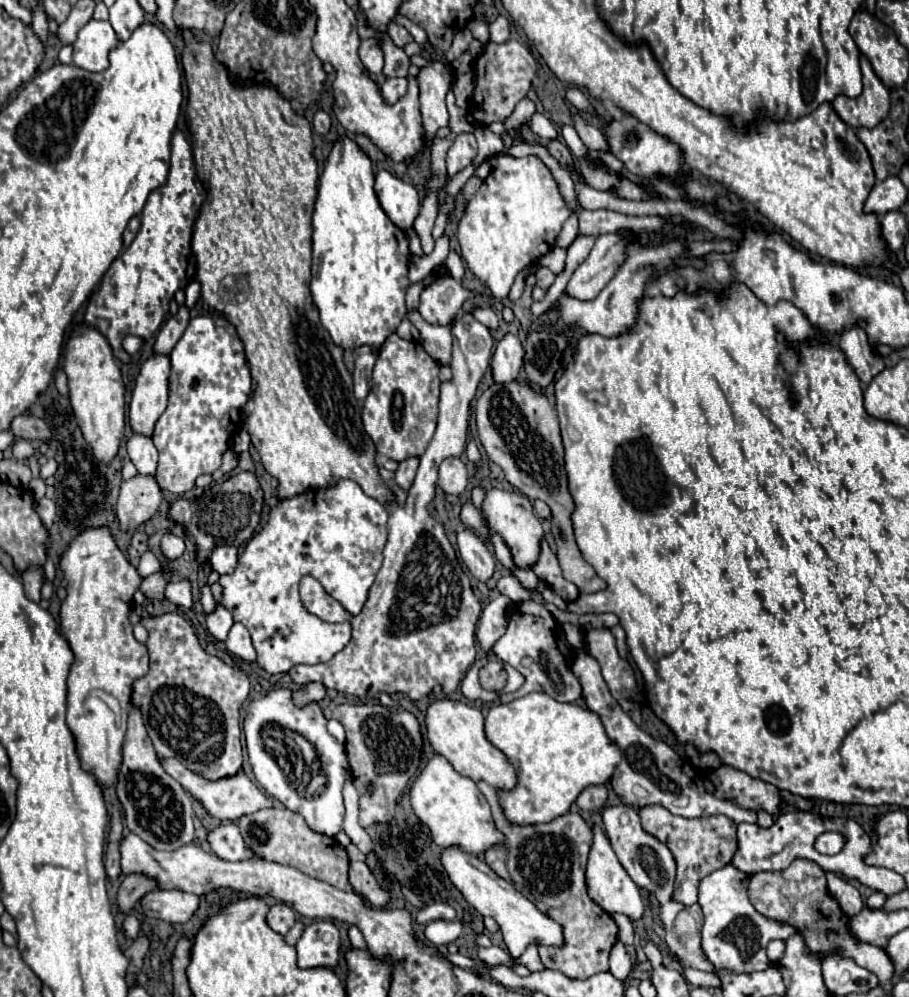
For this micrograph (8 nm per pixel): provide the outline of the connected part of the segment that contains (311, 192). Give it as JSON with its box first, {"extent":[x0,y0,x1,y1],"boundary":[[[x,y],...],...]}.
{"extent":[181,31,395,505],"boundary":[[[183,31],[185,39],[185,51],[181,57],[183,69],[185,69],[185,81],[189,87],[189,103],[187,103],[187,125],[193,137],[193,157],[195,157],[195,169],[197,177],[201,179],[205,191],[207,191],[207,201],[201,207],[201,213],[195,221],[193,229],[193,239],[191,239],[191,249],[197,257],[197,281],[201,283],[201,299],[207,303],[211,309],[223,313],[237,329],[243,345],[245,345],[245,355],[247,363],[253,375],[253,391],[249,395],[249,401],[243,407],[243,429],[251,435],[251,443],[261,455],[261,463],[267,469],[269,475],[273,475],[279,481],[277,497],[279,499],[289,499],[295,497],[307,489],[327,489],[339,483],[341,479],[353,479],[363,487],[363,491],[377,499],[381,505],[395,501],[395,493],[383,483],[379,475],[379,467],[375,463],[377,451],[375,443],[369,439],[369,435],[363,429],[361,423],[361,403],[353,395],[353,379],[351,373],[347,371],[343,363],[343,349],[333,343],[333,339],[327,335],[327,329],[319,321],[319,311],[311,299],[309,291],[309,281],[311,281],[311,215],[313,215],[313,203],[317,197],[317,179],[319,179],[319,163],[313,155],[313,137],[311,137],[311,125],[307,119],[297,117],[297,113],[291,109],[289,101],[285,101],[275,87],[271,85],[259,85],[259,87],[247,87],[239,89],[231,83],[227,69],[213,57],[211,45],[197,41],[189,31]]]}

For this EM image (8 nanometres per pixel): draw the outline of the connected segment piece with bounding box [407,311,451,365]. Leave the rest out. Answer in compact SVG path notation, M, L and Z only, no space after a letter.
M407 311L407 319L419 329L423 349L441 365L449 365L451 361L451 329L443 325L427 323L417 311Z

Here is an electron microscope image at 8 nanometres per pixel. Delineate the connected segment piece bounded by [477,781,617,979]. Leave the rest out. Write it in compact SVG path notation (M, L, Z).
M485 781L477 783L479 791L485 795L485 799L491 805L493 811L493 819L499 831L505 833L505 865L509 871L509 879L515 887L521 887L521 893L531 899L541 911L547 911L547 915L551 915L557 923L563 923L565 929L565 939L567 943L563 947L539 947L539 955L541 961L547 969L553 971L561 971L563 975L571 977L571 979L589 979L591 975L599 973L599 971L607 971L609 969L609 951L613 947L613 943L617 941L617 927L615 921L609 917L609 913L605 913L589 895L587 895L587 885L585 885L585 863L587 863L587 855L593 843L593 831L591 827L581 819L579 813L567 813L561 815L549 823L543 825L513 825L507 821L501 805L499 805L499 795L497 789L487 785Z

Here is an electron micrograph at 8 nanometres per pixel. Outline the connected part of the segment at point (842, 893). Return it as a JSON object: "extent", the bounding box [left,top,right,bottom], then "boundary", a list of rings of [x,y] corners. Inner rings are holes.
{"extent":[827,873,863,917],"boundary":[[[827,873],[827,891],[839,903],[841,911],[847,917],[857,915],[863,909],[863,901],[859,897],[859,891],[853,885],[849,885],[847,881],[843,881],[841,877],[837,877],[835,873]]]}

